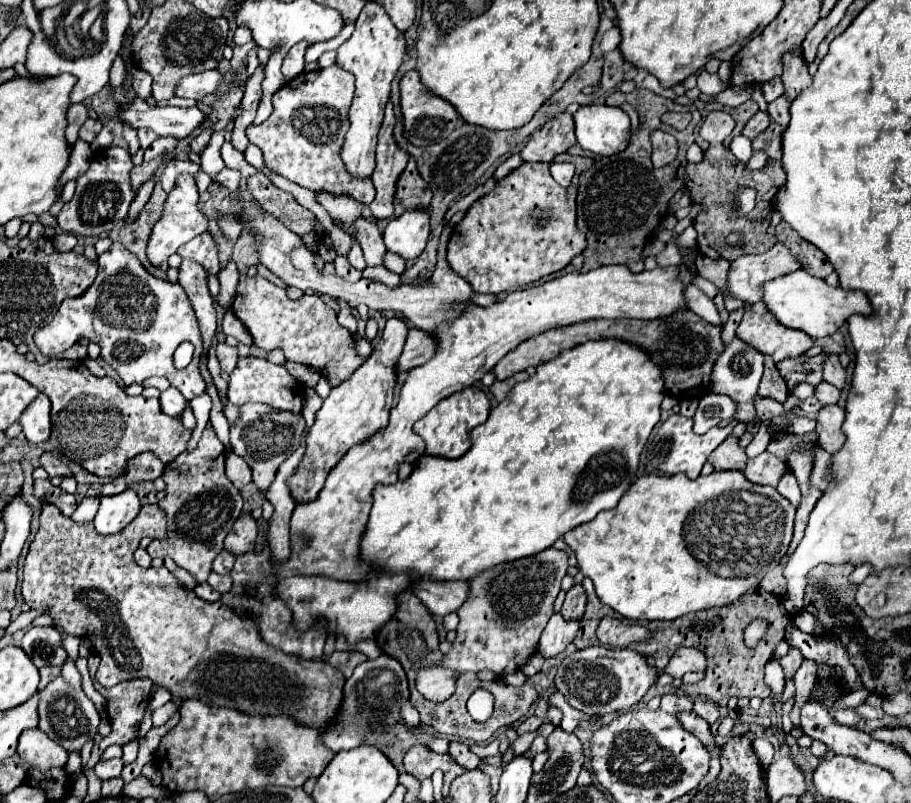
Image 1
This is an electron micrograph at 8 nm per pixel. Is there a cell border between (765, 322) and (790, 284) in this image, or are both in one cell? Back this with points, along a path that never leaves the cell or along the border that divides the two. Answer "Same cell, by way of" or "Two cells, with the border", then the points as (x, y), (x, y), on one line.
Two cells, with the border (761, 301), (761, 303), (766, 305), (768, 312), (771, 312), (772, 316), (782, 326), (801, 330), (813, 339)

